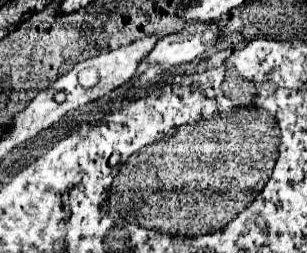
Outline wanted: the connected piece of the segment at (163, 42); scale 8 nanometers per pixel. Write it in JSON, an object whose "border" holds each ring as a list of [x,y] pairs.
{"border":[[[193,22],[181,32],[163,36],[147,56],[147,62],[151,66],[163,66],[163,68],[191,62],[197,54],[217,44],[219,36],[221,30],[217,22]]]}

